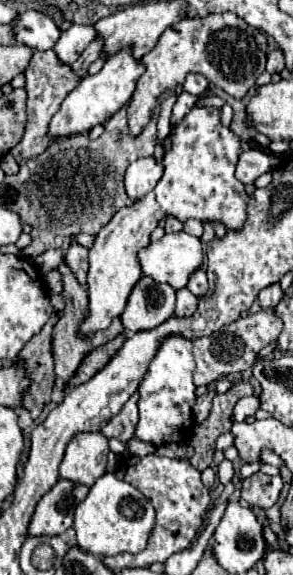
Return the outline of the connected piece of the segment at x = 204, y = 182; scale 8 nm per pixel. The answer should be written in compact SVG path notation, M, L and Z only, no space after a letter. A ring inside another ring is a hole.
M195 105L181 123L175 125L163 141L159 141L159 145L163 153L157 161L163 165L163 177L145 197L119 209L97 233L89 251L89 317L81 325L81 333L85 337L91 337L99 329L107 329L113 317L121 315L127 307L131 289L137 285L139 277L143 277L137 253L149 245L149 235L161 219L199 219L211 225L219 221L227 231L239 231L247 221L249 195L245 193L245 185L235 179L235 167L243 153L241 139L229 127L221 125L221 109Z

